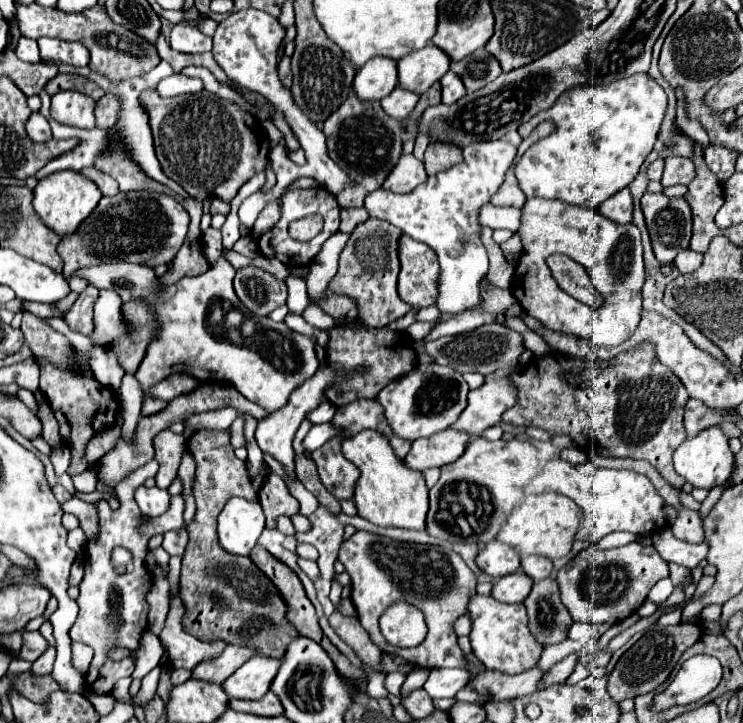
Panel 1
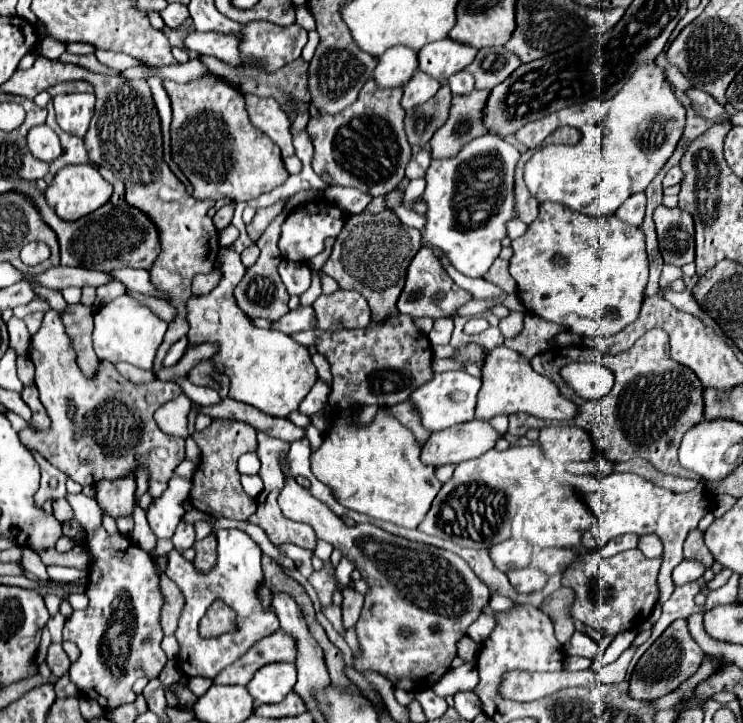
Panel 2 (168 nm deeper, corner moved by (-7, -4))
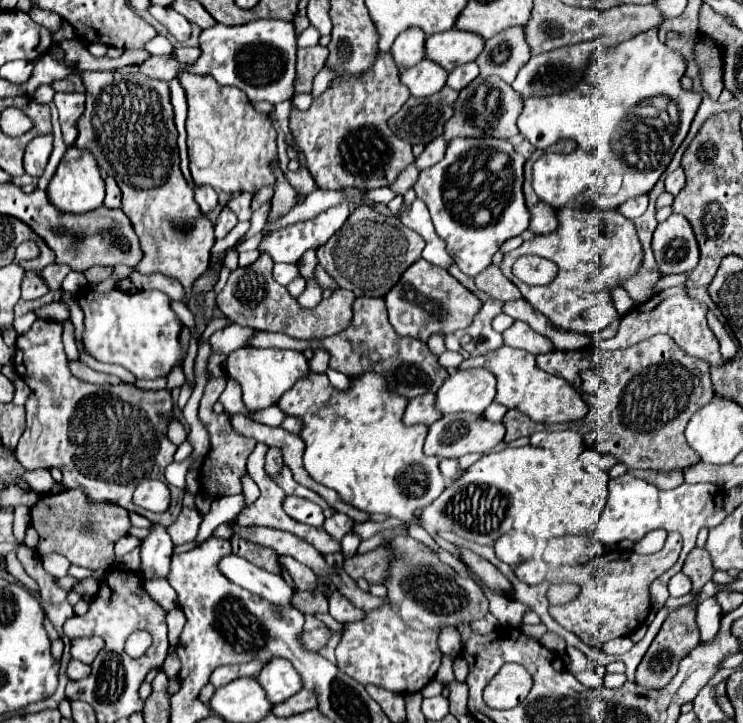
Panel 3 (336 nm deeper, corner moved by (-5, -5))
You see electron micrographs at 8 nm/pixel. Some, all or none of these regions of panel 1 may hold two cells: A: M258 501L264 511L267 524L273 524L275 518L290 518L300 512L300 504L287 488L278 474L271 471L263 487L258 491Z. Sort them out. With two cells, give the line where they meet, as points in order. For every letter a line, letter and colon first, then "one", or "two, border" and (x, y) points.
A: one

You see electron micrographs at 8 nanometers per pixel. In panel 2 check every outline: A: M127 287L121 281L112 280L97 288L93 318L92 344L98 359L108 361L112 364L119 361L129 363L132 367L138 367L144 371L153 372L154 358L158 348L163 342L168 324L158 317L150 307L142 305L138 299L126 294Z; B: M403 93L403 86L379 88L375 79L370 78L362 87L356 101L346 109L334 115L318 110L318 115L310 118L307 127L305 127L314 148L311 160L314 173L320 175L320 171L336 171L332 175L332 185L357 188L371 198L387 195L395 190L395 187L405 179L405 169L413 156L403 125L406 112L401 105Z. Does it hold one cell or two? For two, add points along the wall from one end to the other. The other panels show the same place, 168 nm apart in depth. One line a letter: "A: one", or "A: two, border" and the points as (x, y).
A: two, border (125, 294), (109, 300), (96, 309)
B: one

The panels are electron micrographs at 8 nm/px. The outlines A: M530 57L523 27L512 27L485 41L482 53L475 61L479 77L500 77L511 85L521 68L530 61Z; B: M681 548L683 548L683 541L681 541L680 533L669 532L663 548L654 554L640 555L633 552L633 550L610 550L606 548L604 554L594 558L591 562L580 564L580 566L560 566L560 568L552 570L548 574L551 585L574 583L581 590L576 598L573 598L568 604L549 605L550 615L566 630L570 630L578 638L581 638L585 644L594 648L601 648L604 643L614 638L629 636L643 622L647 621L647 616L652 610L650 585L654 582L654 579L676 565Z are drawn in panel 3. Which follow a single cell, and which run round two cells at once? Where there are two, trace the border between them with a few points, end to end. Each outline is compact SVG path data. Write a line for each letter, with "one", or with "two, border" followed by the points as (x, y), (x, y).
A: one
B: one

